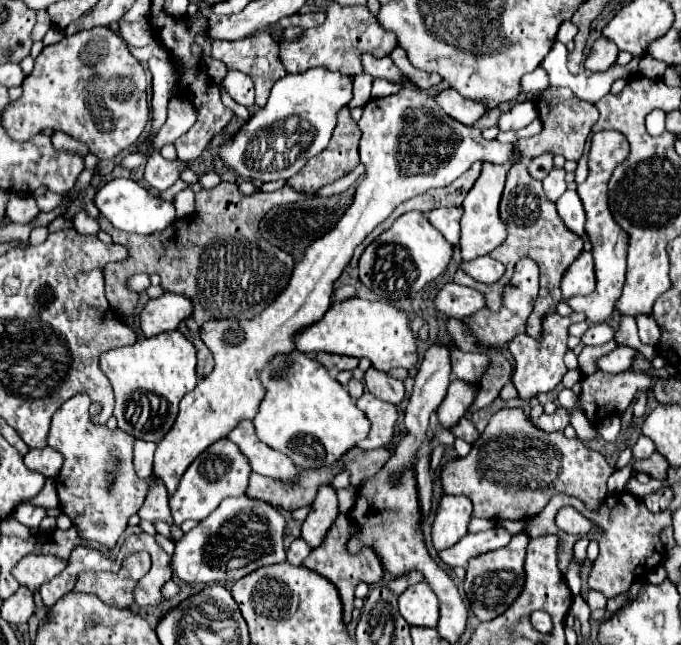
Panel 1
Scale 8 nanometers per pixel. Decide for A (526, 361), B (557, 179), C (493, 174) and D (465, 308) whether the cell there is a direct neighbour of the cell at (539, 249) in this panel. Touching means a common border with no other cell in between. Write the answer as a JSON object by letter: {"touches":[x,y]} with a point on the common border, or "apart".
{"A":{"touches":[541,330]},"B":{"touches":[545,194]},"C":{"touches":[500,215]},"D":{"touches":[475,289]}}

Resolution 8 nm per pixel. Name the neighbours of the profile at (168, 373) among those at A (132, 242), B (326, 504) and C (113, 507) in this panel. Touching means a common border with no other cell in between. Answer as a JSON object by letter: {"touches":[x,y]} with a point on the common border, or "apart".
{"A":{"touches":[195,351]},"B":"apart","C":{"touches":[127,432]}}

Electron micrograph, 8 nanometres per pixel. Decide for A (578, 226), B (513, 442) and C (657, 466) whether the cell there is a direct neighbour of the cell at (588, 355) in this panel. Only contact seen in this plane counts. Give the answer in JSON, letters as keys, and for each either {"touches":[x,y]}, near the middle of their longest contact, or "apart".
{"A":"apart","B":"apart","C":"apart"}

